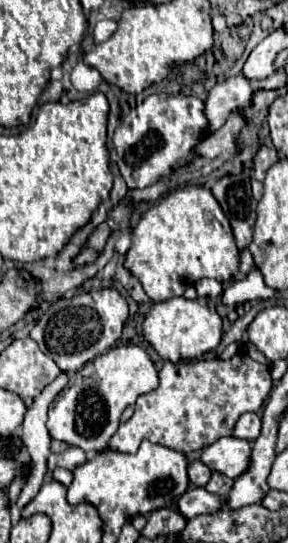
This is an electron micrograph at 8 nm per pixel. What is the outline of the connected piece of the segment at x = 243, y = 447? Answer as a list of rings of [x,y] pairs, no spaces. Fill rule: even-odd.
[[[225,436],[217,442],[209,444],[201,452],[201,462],[215,472],[227,474],[229,478],[237,478],[249,466],[251,444],[247,440]]]

